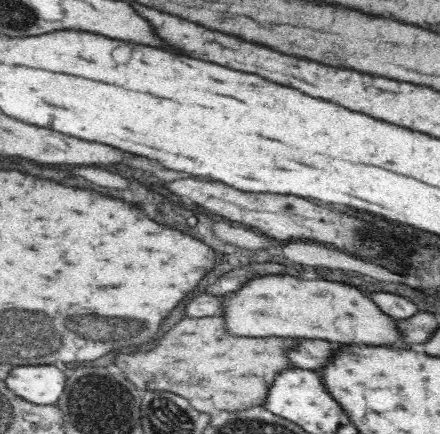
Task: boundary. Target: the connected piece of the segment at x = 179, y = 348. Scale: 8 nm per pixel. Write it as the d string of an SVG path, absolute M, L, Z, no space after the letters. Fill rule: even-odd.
M219 316L213 318L185 318L171 326L151 350L131 354L119 352L115 364L125 376L141 390L169 390L185 396L199 412L213 413L221 410L253 408L265 400L273 376L287 368L285 348L295 340L279 338L243 338L229 335ZM209 396L209 400L205 400Z

